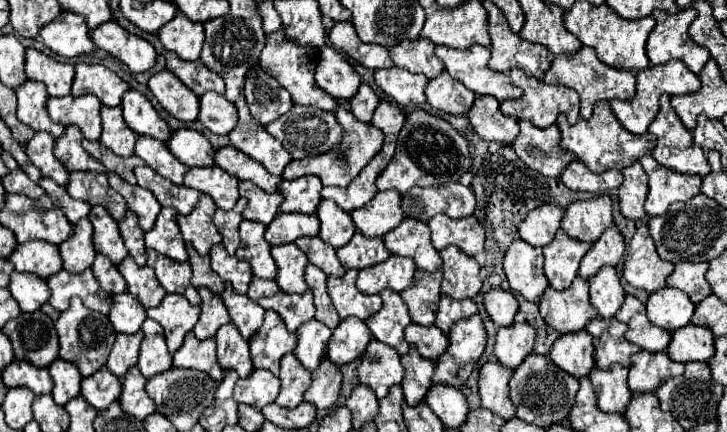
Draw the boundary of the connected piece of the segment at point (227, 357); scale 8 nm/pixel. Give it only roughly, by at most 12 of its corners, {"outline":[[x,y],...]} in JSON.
{"outline":[[235,323],[219,327],[217,361],[239,377],[253,371]]}

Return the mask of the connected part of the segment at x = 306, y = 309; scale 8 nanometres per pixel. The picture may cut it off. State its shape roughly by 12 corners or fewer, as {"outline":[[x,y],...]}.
{"outline":[[313,293],[261,297],[265,309],[281,315],[289,331],[315,315]]}

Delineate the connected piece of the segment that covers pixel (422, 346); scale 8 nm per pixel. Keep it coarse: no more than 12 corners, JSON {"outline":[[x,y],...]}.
{"outline":[[411,323],[405,339],[425,359],[435,361],[449,345],[435,325]]}

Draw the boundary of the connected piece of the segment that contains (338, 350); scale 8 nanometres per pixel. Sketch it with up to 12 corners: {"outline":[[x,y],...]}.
{"outline":[[347,317],[333,331],[327,355],[335,365],[359,357],[369,327]]}

